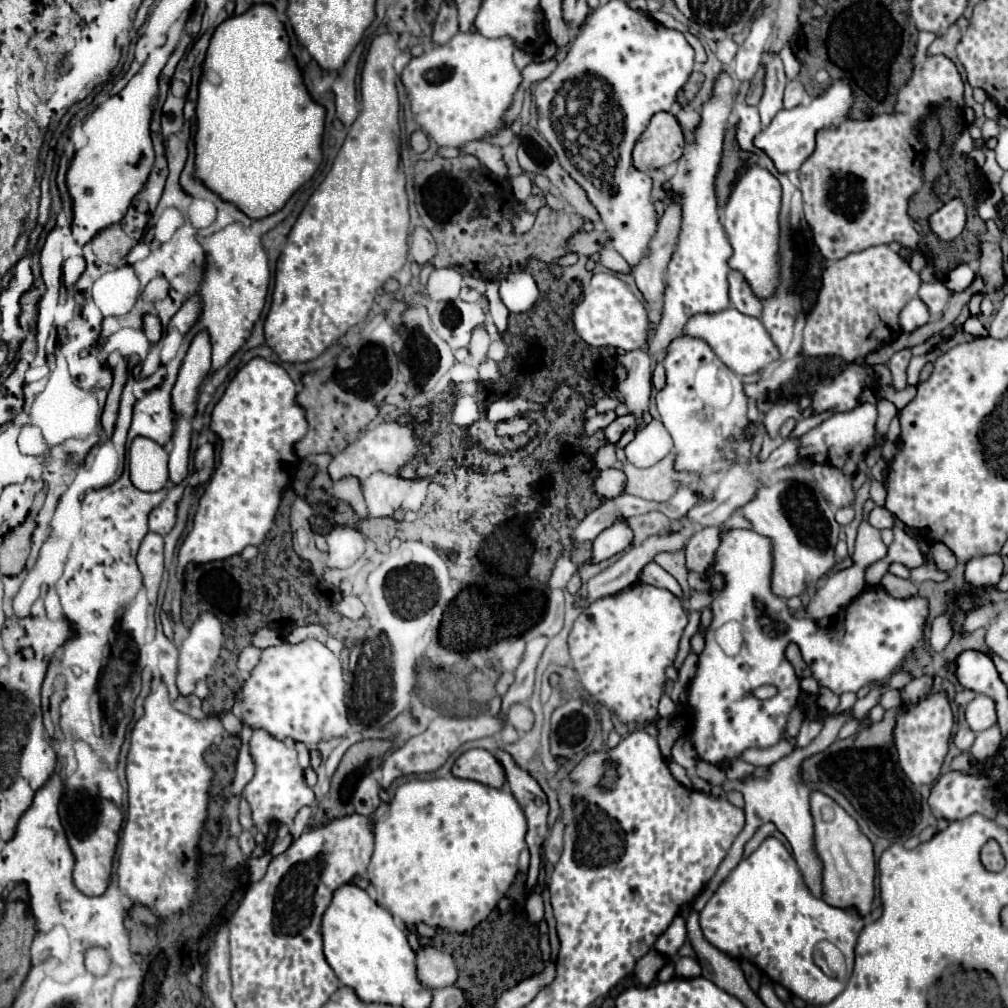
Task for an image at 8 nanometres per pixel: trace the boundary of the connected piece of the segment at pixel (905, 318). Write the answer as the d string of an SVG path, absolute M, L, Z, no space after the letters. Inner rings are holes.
M914 297L900 313L900 323L904 331L914 331L930 321L930 311L920 297Z

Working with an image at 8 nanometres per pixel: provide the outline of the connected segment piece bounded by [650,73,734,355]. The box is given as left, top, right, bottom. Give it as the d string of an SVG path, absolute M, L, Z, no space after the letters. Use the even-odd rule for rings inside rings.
M722 73L716 81L712 99L702 105L702 121L694 133L694 143L686 143L684 157L678 161L678 173L664 185L668 195L682 195L682 231L666 271L668 285L664 293L664 315L650 341L650 355L664 351L672 337L682 335L682 329L690 317L698 313L718 313L730 307L728 259L732 257L732 247L728 245L724 229L718 221L714 177L722 155L724 123L730 117L730 107L734 101L732 93L734 81Z

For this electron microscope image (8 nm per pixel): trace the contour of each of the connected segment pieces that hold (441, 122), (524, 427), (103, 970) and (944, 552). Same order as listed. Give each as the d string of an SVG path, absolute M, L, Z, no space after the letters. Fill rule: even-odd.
M458 33L448 43L434 47L428 53L422 53L420 57L412 57L412 61L402 71L402 83L406 91L410 91L410 103L416 123L422 127L424 133L428 133L430 139L436 141L438 147L464 147L472 141L480 141L486 135L492 135L506 127L504 113L510 109L514 93L518 91L522 83L522 73L512 61L516 45L510 37L498 37L488 39L480 33ZM432 67L448 67L452 71L452 77L440 85L432 85L424 79L424 73Z
M526 415L504 419L504 421L496 423L496 435L500 435L500 437L516 437L516 435L526 433L532 423L534 421L530 417L526 417Z
M88 949L86 953L86 969L92 975L106 975L110 969L110 957L104 953L104 949Z
M934 543L932 549L930 549L930 553L932 553L934 563L936 563L940 569L944 569L944 571L952 571L952 567L956 567L956 563L958 563L956 555L954 555L944 543Z

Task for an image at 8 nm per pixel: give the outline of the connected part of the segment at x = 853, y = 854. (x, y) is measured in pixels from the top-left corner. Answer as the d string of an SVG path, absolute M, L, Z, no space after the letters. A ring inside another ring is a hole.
M812 791L810 807L812 807L812 817L814 817L814 847L824 863L824 871L822 871L824 901L832 907L838 907L838 909L856 909L860 917L870 915L872 901L874 901L874 875L876 875L870 839L860 831L858 823L840 805L836 805L828 795L824 795L820 791Z

